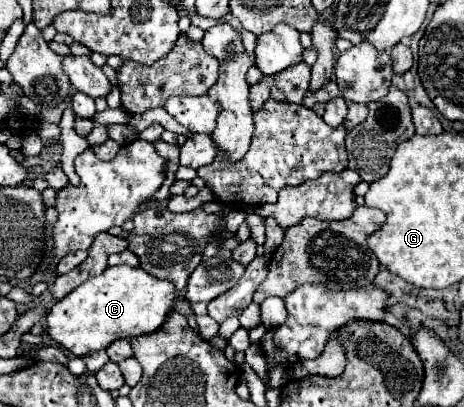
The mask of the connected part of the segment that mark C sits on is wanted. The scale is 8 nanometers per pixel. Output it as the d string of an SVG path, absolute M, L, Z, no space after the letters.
M107 267L101 275L89 277L51 307L47 315L47 333L71 355L83 357L91 351L105 349L115 339L133 339L157 331L173 309L173 299L175 287L163 279L147 275L141 267Z

